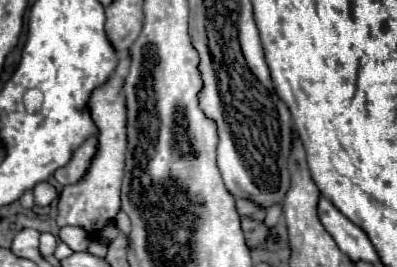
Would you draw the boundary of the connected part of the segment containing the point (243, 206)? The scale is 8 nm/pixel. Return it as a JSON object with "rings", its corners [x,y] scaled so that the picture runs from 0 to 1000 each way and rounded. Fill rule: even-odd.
{"rings":[[[594,753],[594,768],[599,768],[599,798],[605,798],[610,813],[640,813],[640,820],[655,820],[655,805],[665,798],[665,790],[655,790],[645,768],[635,768],[630,753]]]}

